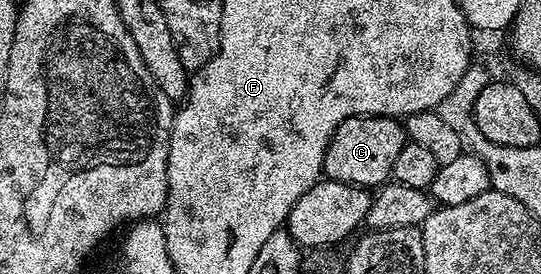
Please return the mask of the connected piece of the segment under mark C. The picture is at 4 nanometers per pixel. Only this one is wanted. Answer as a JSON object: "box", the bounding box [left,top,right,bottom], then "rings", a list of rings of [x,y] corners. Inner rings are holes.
{"box":[323,115,408,187],"rings":[[[360,115],[345,119],[327,144],[323,160],[326,180],[378,187],[391,177],[393,163],[397,163],[397,155],[401,155],[401,147],[408,140],[404,126],[396,118]]]}

